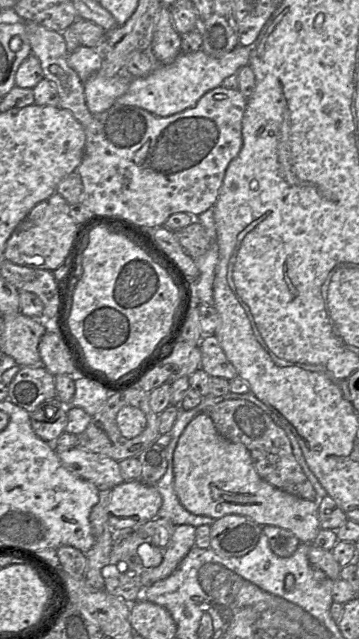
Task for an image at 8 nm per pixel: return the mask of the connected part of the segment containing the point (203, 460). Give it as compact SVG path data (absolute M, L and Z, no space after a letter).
M204 413L186 426L174 451L174 489L182 506L194 515L219 519L228 514L245 516L260 526L272 525L291 531L301 543L312 544L320 528L318 503L300 498L263 480L256 472L249 450L241 443L222 437Z

